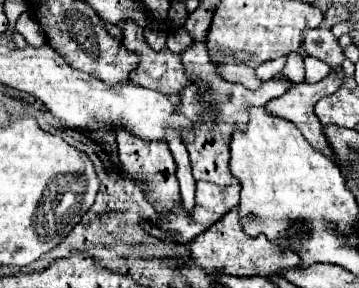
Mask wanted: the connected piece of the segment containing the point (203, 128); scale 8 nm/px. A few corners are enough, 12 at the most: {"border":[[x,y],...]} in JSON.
{"border":[[204,42],[182,52],[188,86],[176,112],[190,122],[196,180],[232,184],[230,140],[248,108],[292,88],[226,82]]}

